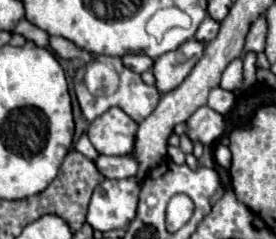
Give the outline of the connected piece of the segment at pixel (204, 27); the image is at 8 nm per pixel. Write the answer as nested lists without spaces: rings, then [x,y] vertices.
[[[206,16],[206,18],[204,18],[204,22],[200,24],[198,32],[196,32],[196,38],[198,38],[198,40],[202,40],[202,42],[210,42],[210,40],[216,36],[218,28],[220,28],[220,22],[216,22],[214,18]]]

